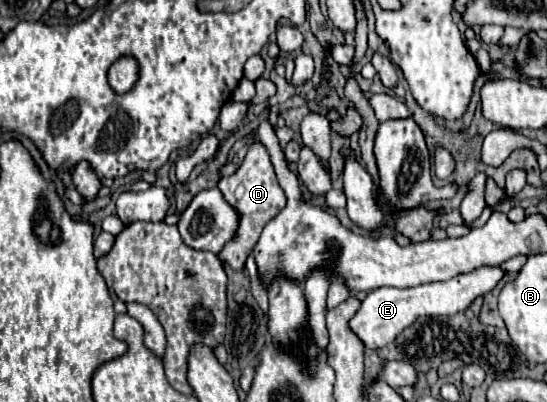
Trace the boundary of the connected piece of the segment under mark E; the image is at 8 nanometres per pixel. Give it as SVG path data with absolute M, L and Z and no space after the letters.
M484 266L468 274L460 274L456 278L444 280L444 282L420 284L414 288L372 290L362 300L362 306L356 312L356 316L350 320L350 328L358 334L358 338L364 342L366 348L372 348L372 350L382 348L388 342L392 342L406 326L410 326L420 316L450 316L450 314L466 310L474 298L490 292L502 276L504 276L504 270L500 270L498 266Z

